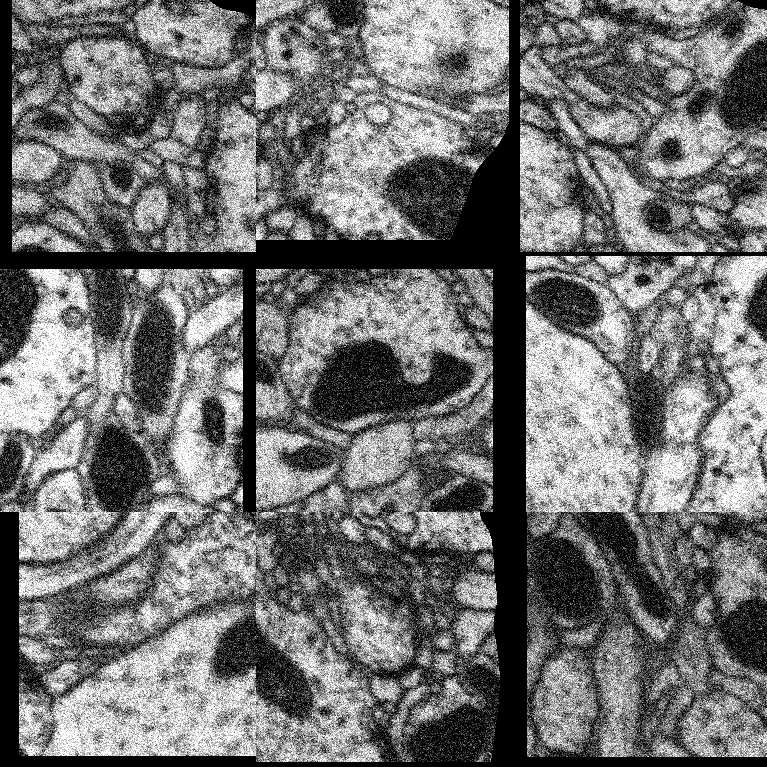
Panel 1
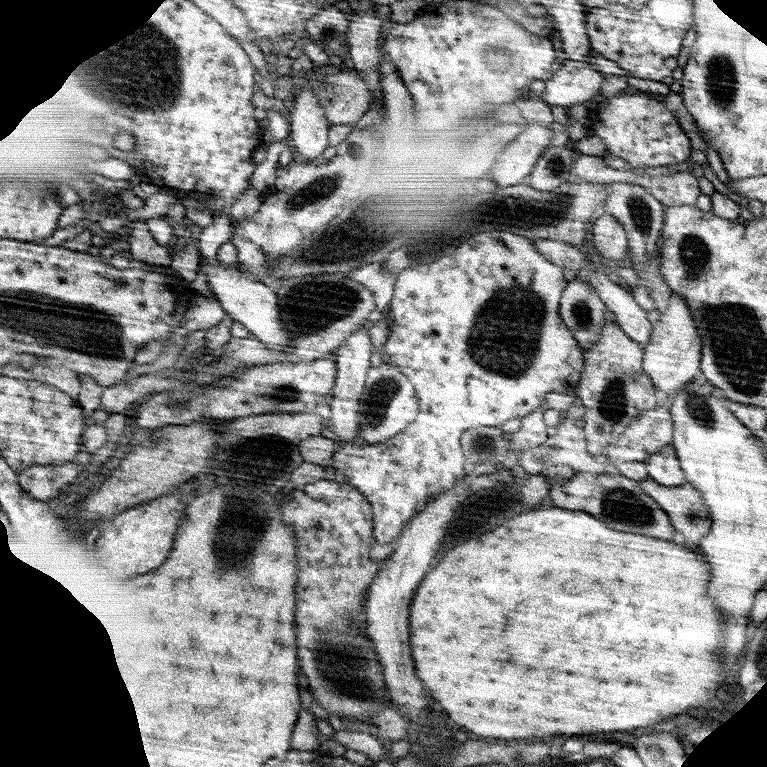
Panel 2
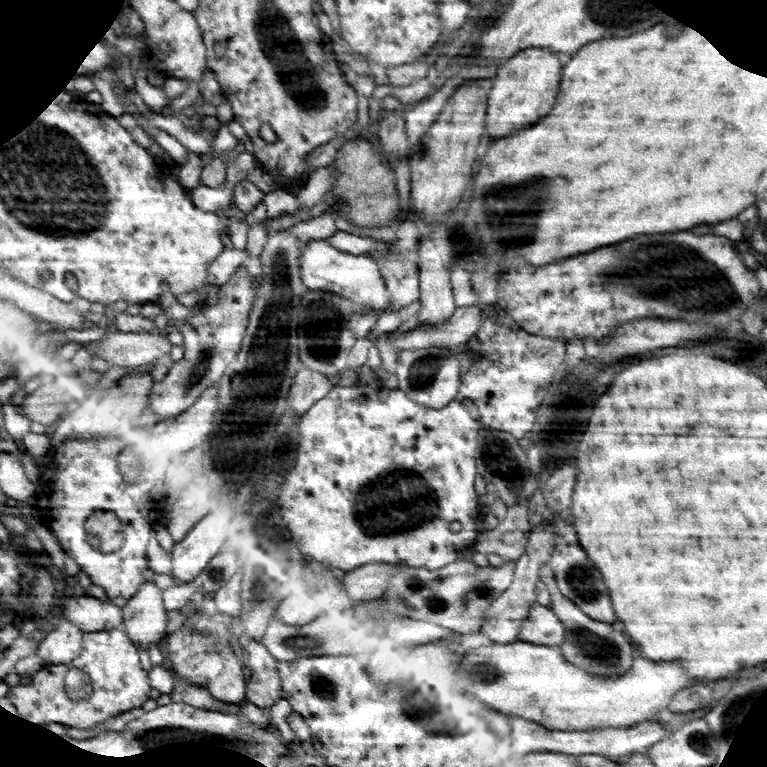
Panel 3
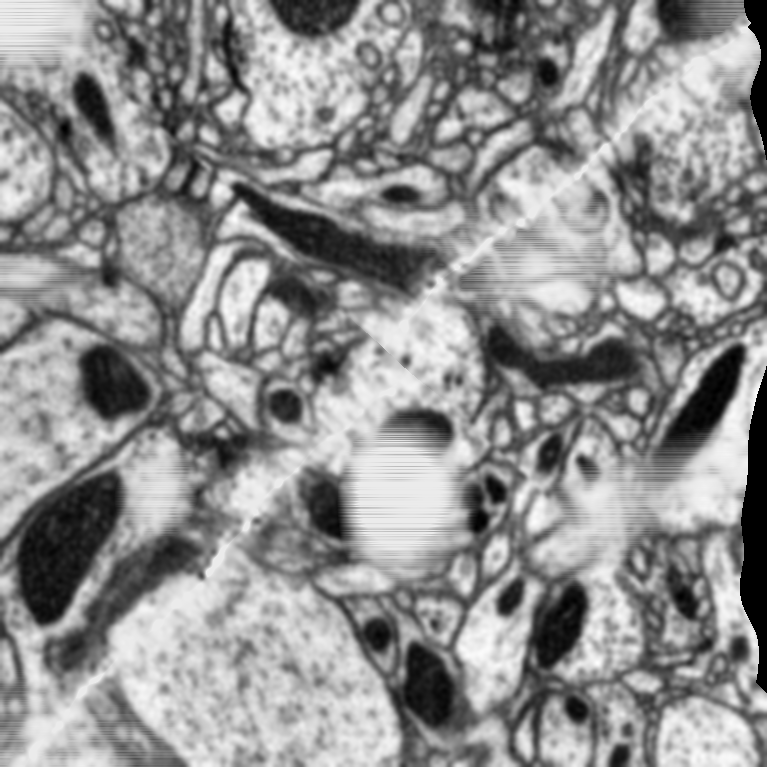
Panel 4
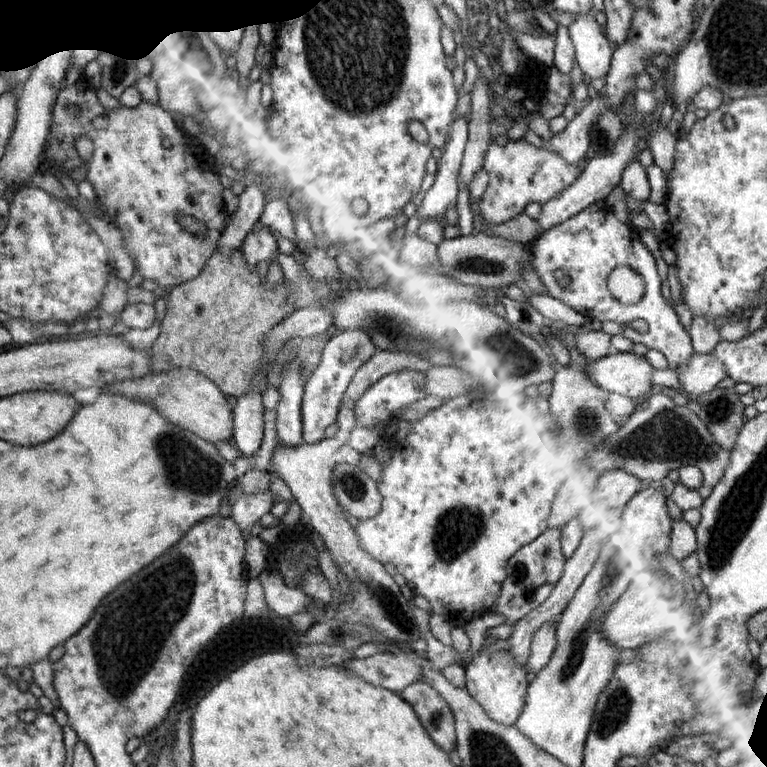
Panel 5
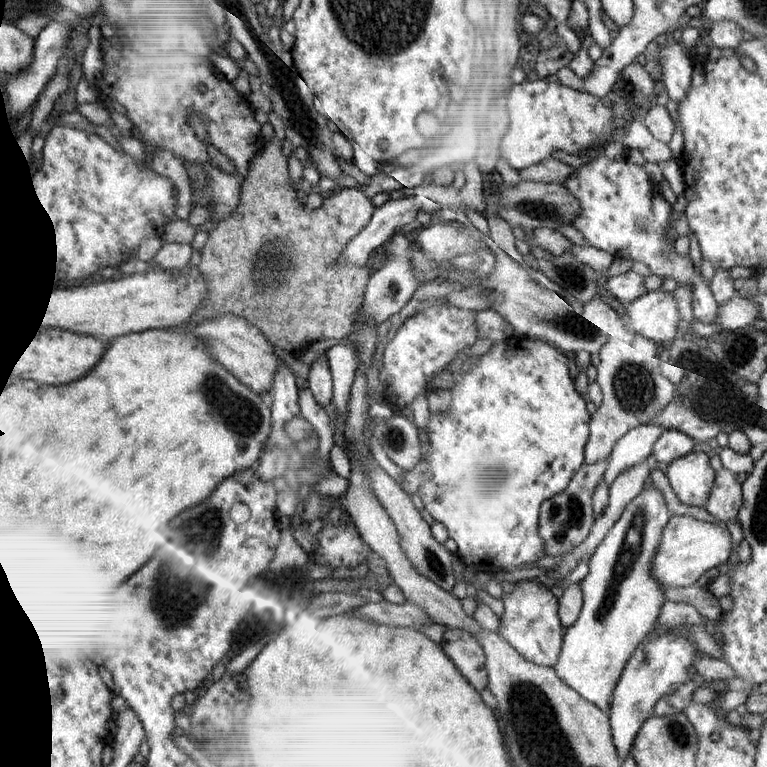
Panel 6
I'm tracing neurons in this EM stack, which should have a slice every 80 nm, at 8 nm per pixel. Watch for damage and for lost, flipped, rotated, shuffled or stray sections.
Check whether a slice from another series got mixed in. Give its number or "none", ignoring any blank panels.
none

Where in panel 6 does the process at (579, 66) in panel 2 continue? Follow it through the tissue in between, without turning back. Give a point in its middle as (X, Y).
(737, 313)

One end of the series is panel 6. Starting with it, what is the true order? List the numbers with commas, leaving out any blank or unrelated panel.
6, 5, 4, 3, 2, 1

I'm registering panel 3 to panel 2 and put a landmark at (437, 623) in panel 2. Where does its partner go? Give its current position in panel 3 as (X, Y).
(658, 376)

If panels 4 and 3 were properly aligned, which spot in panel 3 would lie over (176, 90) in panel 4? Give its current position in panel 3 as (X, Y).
(231, 143)

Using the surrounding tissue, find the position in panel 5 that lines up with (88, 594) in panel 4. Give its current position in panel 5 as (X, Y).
(162, 680)

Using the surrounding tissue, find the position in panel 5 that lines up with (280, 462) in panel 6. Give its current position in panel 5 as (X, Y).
(245, 520)

